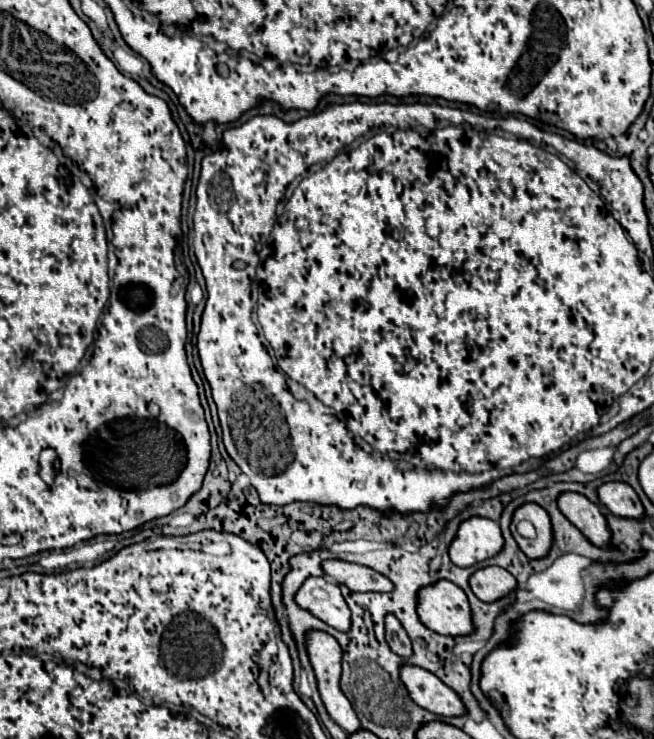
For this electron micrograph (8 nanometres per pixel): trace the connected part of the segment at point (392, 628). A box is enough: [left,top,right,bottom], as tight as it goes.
[384,614,412,658]

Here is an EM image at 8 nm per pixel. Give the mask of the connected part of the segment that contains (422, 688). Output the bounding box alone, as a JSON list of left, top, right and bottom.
[400,664,464,716]

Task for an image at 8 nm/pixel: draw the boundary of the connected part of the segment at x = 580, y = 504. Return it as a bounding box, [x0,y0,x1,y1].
[558,492,610,546]

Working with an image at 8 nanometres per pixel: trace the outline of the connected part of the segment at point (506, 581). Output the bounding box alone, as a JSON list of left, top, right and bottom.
[468,566,516,602]

